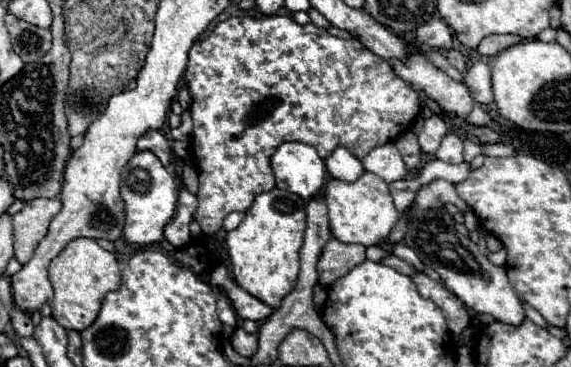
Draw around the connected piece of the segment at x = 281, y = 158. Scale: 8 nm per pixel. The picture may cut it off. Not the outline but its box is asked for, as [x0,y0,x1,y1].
[272,143,326,201]

